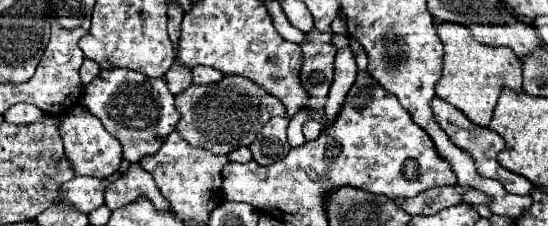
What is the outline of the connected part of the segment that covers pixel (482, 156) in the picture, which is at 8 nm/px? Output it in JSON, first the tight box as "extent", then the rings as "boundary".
{"extent":[430,97,532,195],"boundary":[[[434,97],[434,99],[430,101],[430,107],[432,107],[432,111],[434,111],[436,123],[446,131],[446,135],[450,137],[450,141],[452,141],[456,147],[460,147],[462,151],[466,151],[466,153],[474,159],[476,171],[478,171],[482,177],[490,177],[490,179],[500,181],[500,183],[504,185],[504,189],[506,189],[508,193],[514,193],[514,195],[528,195],[528,193],[532,191],[530,181],[526,181],[526,179],[524,179],[522,175],[518,175],[518,173],[512,173],[512,171],[504,169],[504,167],[498,163],[496,155],[498,155],[498,153],[504,149],[504,145],[506,145],[504,139],[502,139],[498,133],[494,133],[494,131],[486,129],[486,127],[478,127],[478,125],[470,123],[456,107],[452,107],[450,103],[442,101],[440,97]]]}

